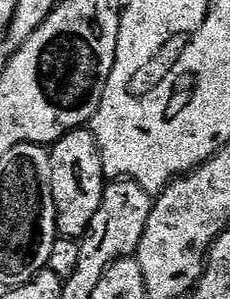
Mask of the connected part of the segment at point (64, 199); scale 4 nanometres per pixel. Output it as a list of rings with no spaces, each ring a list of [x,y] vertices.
[[[89,129],[74,130],[53,143],[49,156],[52,164],[52,200],[56,204],[59,235],[80,240],[88,232],[92,216],[96,216],[96,208],[100,208],[100,200],[108,185],[98,142]]]

